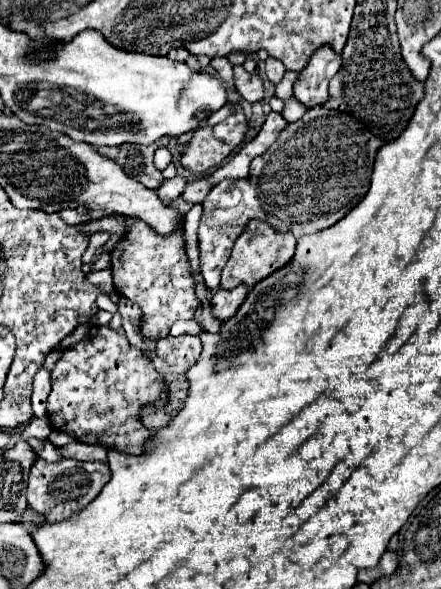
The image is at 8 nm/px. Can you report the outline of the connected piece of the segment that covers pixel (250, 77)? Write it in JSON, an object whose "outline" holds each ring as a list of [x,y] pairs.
{"outline":[[[236,65],[236,67],[234,67],[234,85],[236,85],[236,91],[238,91],[246,101],[256,103],[256,101],[262,99],[264,85],[262,85],[260,75],[248,73],[242,65]]]}

